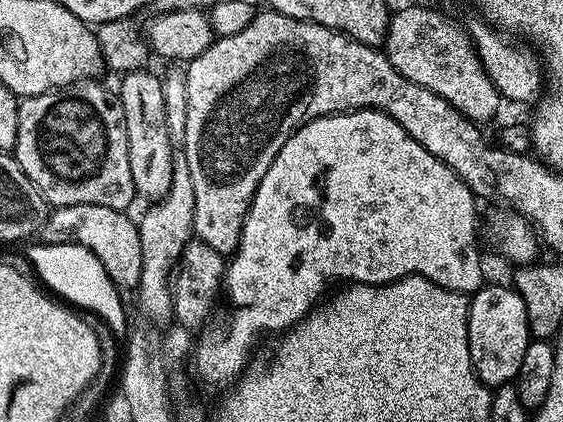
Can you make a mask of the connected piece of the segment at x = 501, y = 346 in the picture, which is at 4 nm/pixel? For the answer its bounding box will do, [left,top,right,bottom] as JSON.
[468,284,532,390]

